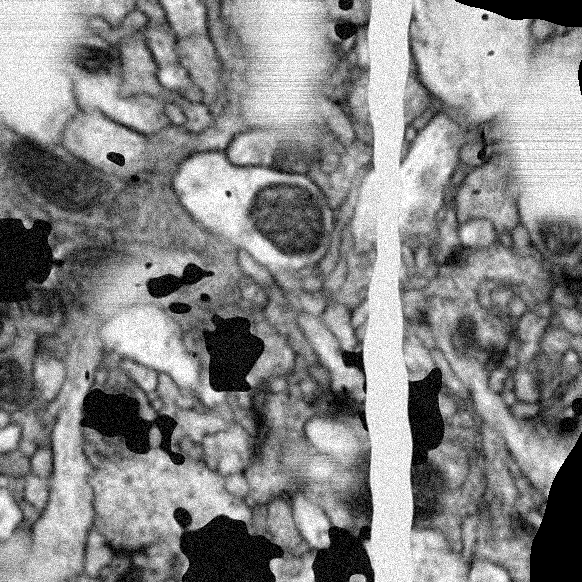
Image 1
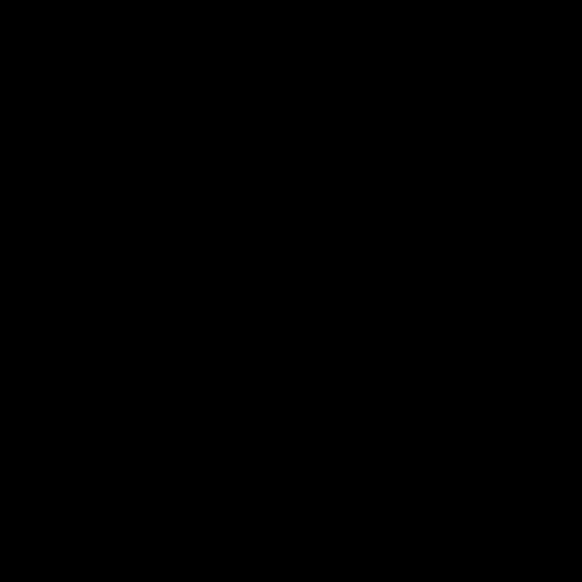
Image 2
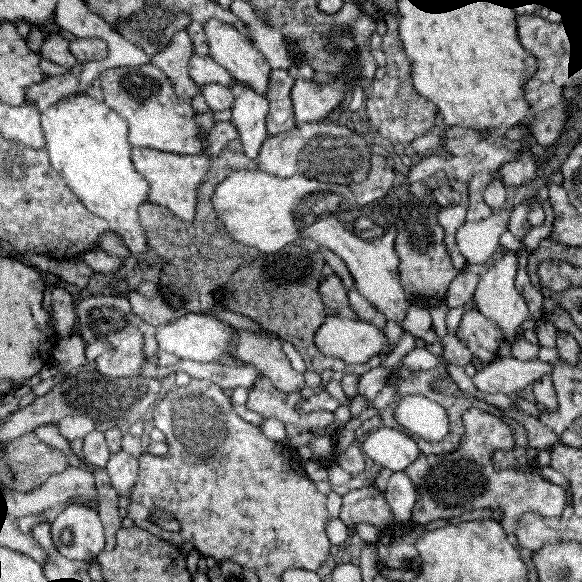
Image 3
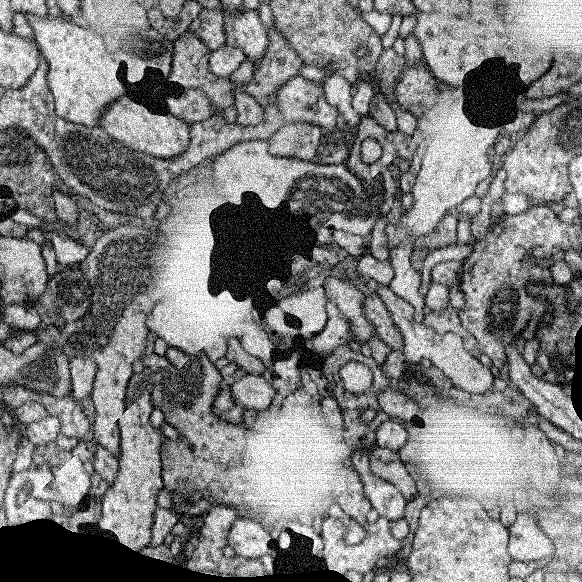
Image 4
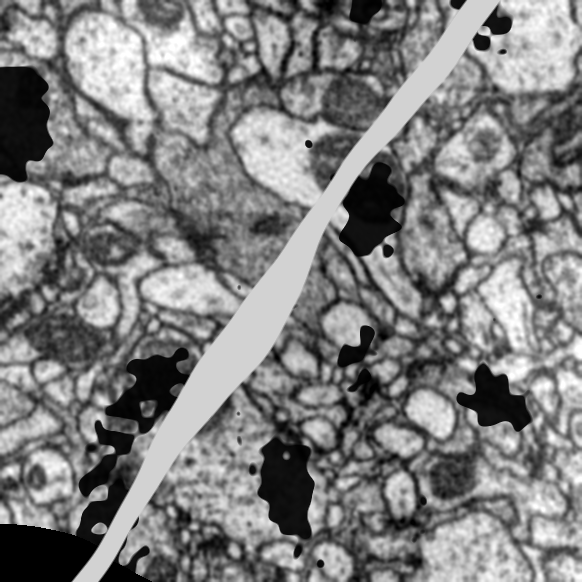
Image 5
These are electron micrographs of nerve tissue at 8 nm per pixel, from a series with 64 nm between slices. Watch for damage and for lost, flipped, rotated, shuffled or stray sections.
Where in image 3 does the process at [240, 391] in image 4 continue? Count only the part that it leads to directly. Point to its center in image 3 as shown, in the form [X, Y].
[323, 402]

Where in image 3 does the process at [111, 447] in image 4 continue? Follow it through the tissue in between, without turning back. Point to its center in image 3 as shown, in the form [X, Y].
[131, 440]

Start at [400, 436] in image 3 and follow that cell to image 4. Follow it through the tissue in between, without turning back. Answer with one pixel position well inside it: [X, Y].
[393, 436]

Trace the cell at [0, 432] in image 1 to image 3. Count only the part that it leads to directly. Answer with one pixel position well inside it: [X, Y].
[94, 449]

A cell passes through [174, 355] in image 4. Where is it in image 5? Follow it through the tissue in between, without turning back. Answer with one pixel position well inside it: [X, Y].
[201, 329]

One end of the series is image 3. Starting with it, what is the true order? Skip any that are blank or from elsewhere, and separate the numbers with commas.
3, 5, 1, 4

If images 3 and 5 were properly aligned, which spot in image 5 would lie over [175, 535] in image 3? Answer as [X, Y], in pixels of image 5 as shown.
[161, 501]

